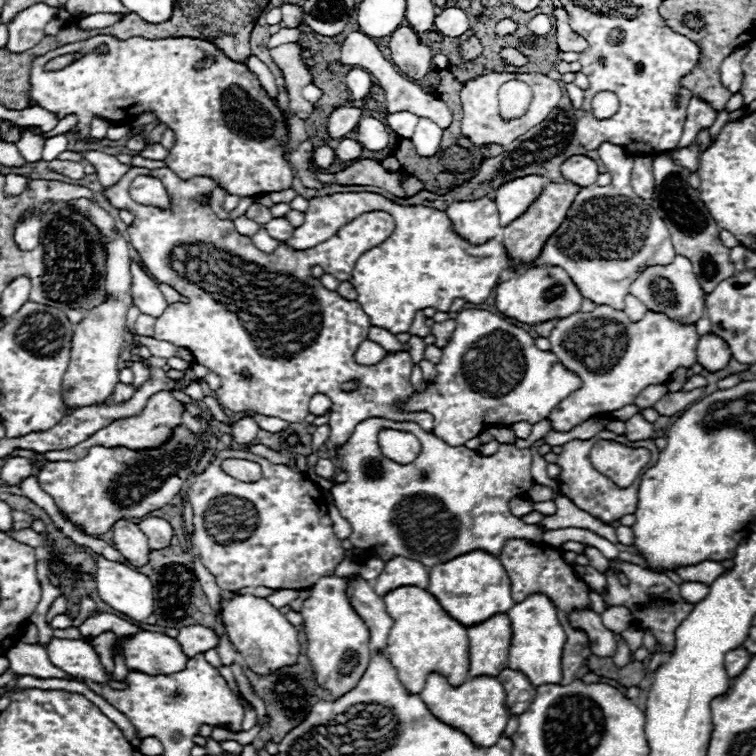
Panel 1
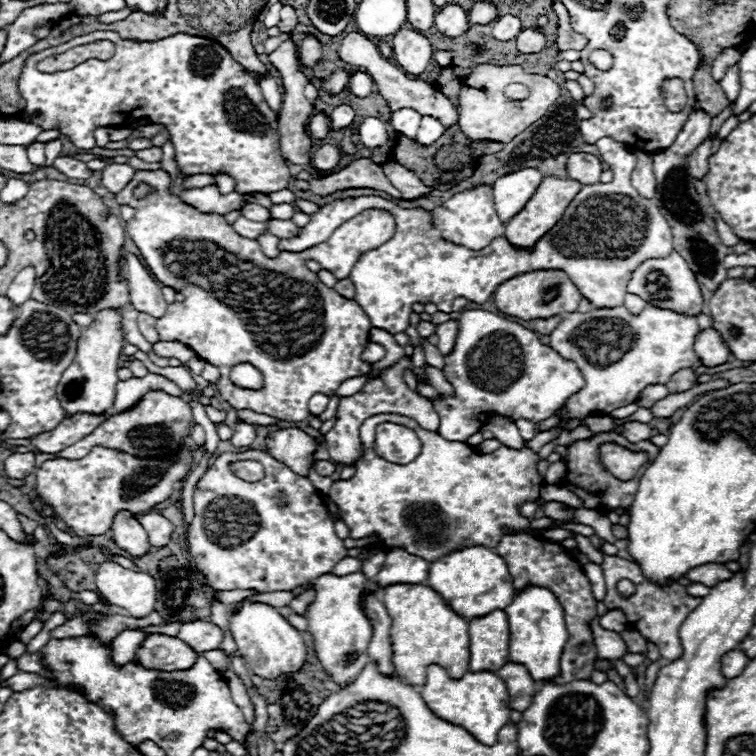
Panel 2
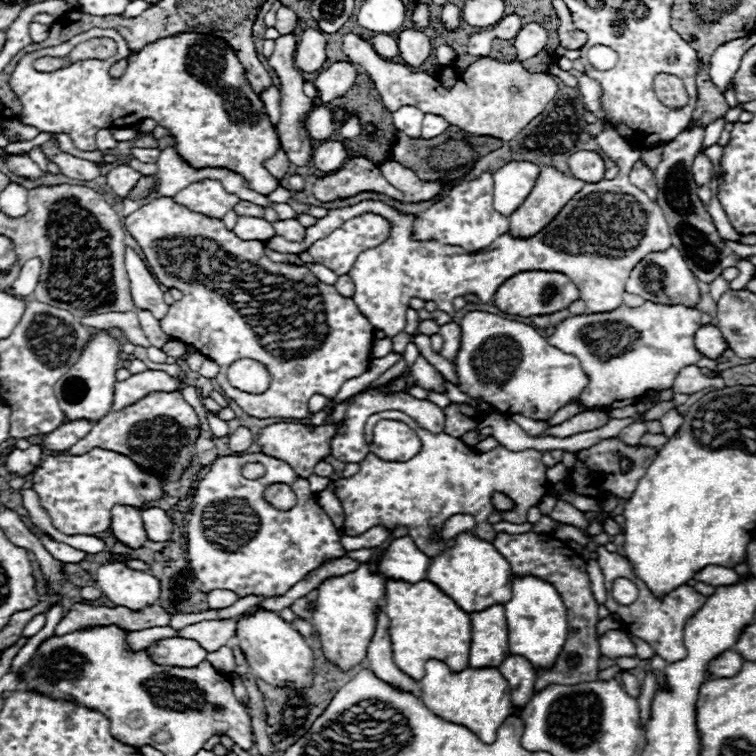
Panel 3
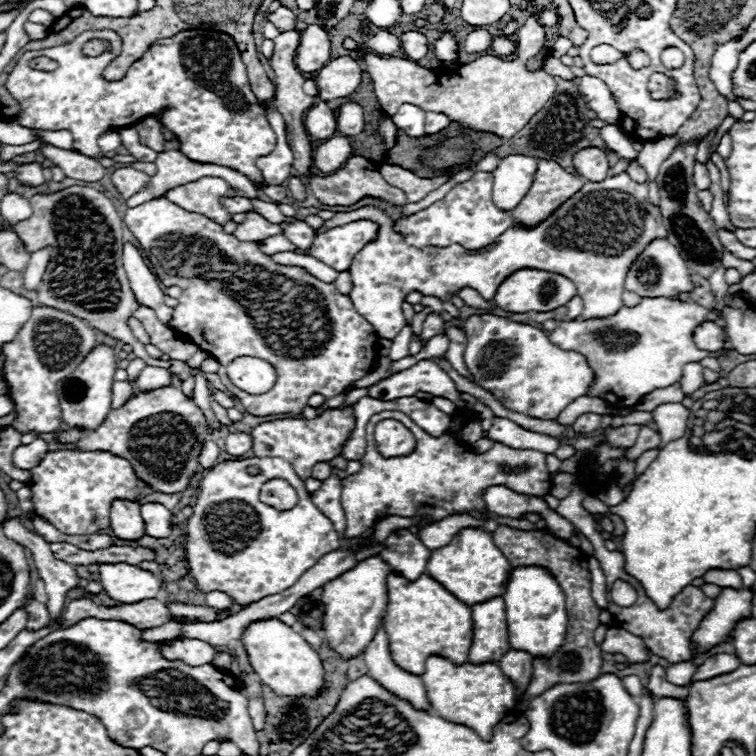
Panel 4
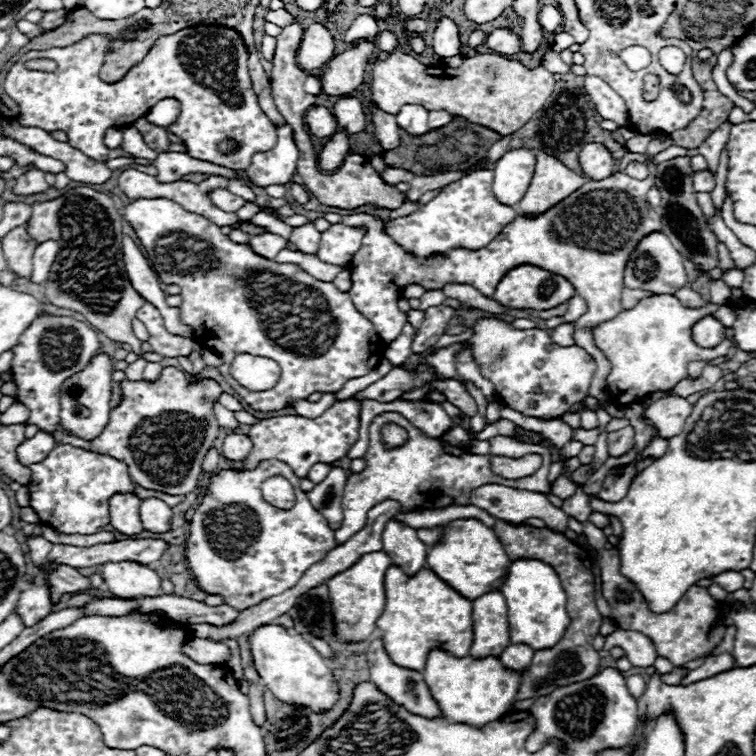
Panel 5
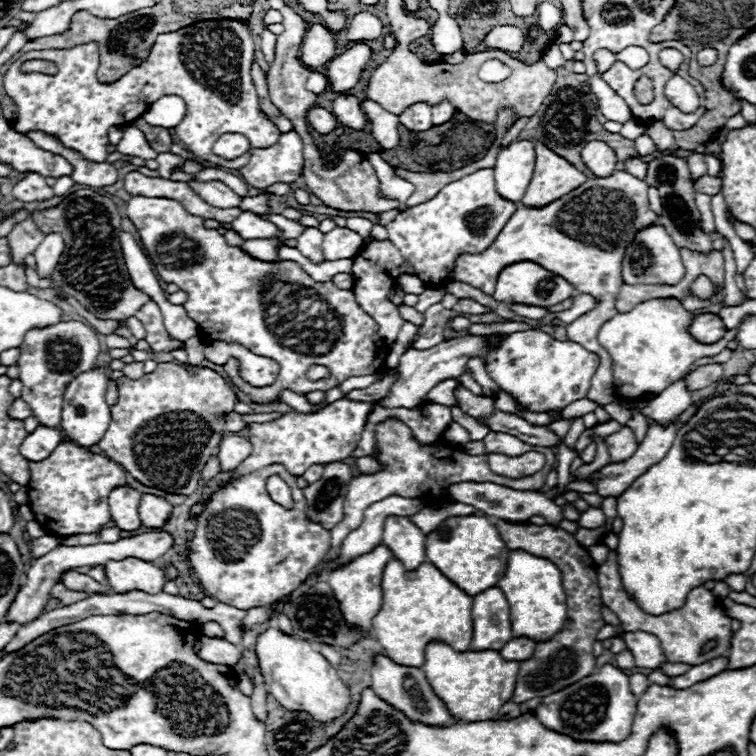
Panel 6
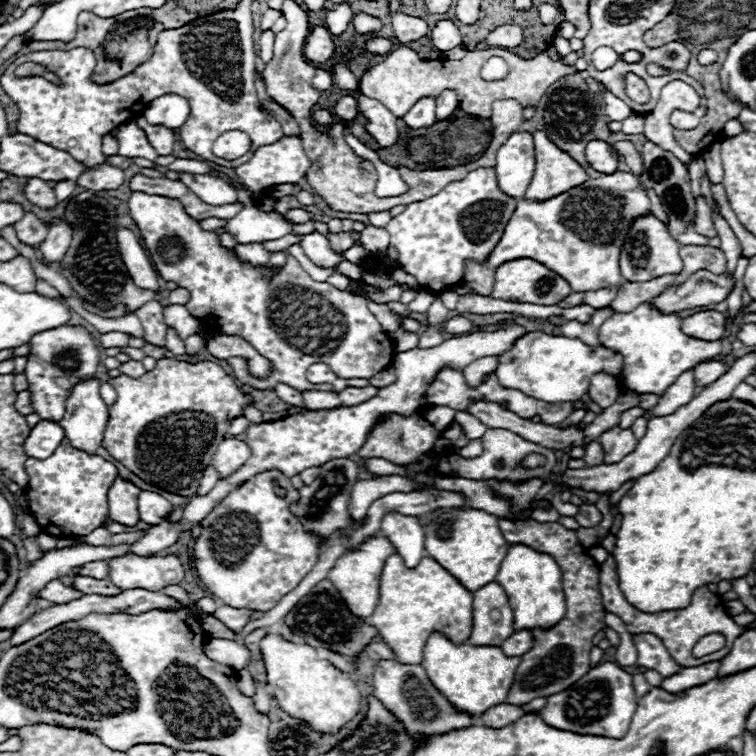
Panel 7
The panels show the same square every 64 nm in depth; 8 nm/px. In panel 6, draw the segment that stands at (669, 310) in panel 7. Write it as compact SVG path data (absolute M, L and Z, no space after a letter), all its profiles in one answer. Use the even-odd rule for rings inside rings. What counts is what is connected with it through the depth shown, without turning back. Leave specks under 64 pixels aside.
M700 274L700 276L690 284L690 292L692 292L694 296L698 296L700 300L710 300L710 298L716 294L716 288L714 288L714 284L710 282L708 276Z

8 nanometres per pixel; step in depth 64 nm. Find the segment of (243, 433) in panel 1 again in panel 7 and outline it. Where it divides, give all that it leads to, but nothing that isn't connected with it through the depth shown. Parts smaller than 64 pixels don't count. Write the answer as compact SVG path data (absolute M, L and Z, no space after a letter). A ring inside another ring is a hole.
M226 438L224 442L220 442L216 454L212 456L212 466L216 468L220 478L226 478L234 474L240 466L244 466L248 456L250 456L250 448L242 440Z

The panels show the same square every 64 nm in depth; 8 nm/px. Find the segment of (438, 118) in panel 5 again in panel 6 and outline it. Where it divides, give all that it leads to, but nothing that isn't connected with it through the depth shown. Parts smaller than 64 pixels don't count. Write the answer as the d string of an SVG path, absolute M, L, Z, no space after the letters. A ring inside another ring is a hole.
M442 100L442 102L436 104L434 110L432 110L432 124L438 126L438 124L448 122L448 118L452 118L454 112L456 112L456 108L450 104L450 100Z

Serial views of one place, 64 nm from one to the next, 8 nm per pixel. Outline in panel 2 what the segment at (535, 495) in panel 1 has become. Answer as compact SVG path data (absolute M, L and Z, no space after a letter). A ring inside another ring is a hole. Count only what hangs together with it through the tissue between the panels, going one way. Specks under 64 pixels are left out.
M546 484L544 490L542 490L542 494L540 494L540 498L542 498L542 500L548 500L548 502L558 500L558 502L570 506L570 508L582 508L582 506L584 506L582 500L580 500L574 492L566 490L566 488L562 488L562 486L550 486L550 484Z

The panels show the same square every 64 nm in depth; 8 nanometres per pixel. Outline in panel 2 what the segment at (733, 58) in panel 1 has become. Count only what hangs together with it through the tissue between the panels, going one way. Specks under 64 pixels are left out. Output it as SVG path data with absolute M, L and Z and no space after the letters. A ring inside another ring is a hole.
M736 64L736 66L732 66L732 68L728 68L728 72L726 72L726 76L722 78L720 86L722 86L722 90L726 92L728 100L730 100L730 102L734 102L734 100L736 100L736 96L738 96L738 90L740 90L740 80L738 80L738 64Z

